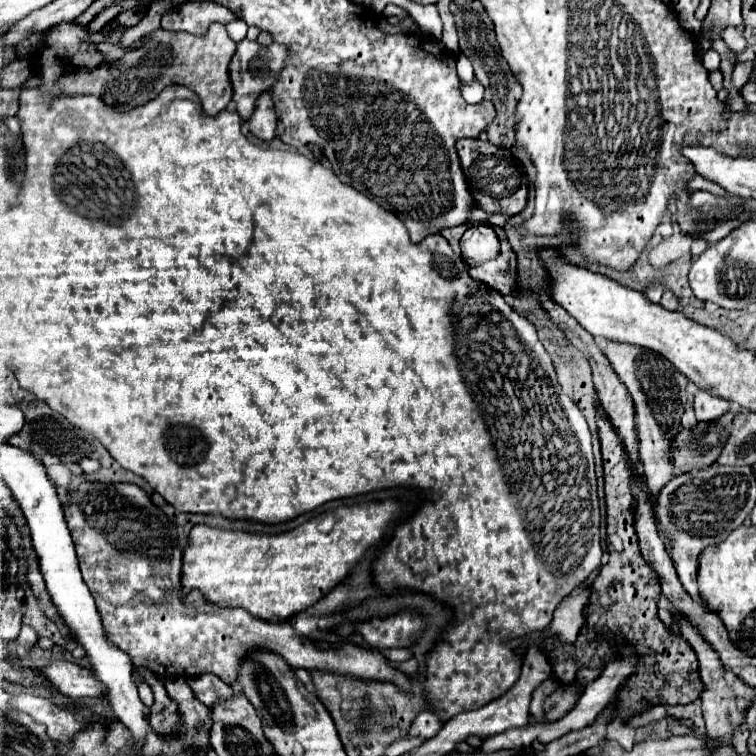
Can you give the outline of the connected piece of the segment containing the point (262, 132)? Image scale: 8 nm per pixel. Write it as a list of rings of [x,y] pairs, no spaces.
[[[263,93],[263,95],[259,95],[259,99],[255,103],[255,111],[249,117],[249,131],[257,139],[269,143],[275,137],[275,127],[277,127],[277,117],[275,117],[271,95]]]

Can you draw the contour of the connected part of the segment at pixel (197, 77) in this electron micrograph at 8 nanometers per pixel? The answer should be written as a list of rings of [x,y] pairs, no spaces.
[[[211,25],[211,29],[207,31],[207,35],[203,37],[195,37],[189,35],[185,31],[165,31],[165,29],[157,29],[149,35],[145,35],[143,43],[125,53],[119,63],[115,63],[115,71],[113,71],[113,79],[107,83],[107,91],[103,93],[103,103],[107,107],[115,107],[121,111],[131,111],[133,107],[145,105],[147,101],[151,101],[153,97],[157,97],[165,87],[169,85],[185,85],[191,91],[197,93],[197,97],[201,99],[201,107],[205,115],[217,115],[219,111],[223,111],[227,107],[227,103],[233,97],[233,89],[231,89],[231,81],[229,81],[229,61],[235,53],[235,43],[231,41],[231,37],[225,31],[225,25]]]

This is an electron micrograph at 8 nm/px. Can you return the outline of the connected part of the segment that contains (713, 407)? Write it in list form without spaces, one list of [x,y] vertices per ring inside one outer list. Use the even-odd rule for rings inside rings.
[[[697,391],[697,395],[695,395],[697,421],[713,421],[713,419],[721,417],[723,413],[727,413],[729,407],[731,407],[731,403],[727,403],[725,399],[719,399],[707,391]]]

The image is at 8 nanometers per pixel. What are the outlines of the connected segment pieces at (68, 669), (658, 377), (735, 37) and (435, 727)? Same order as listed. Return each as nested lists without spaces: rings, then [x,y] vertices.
[[[53,661],[51,665],[43,667],[43,677],[63,695],[73,699],[83,697],[103,697],[103,685],[95,675],[69,661]]]
[[[607,343],[603,349],[607,359],[611,361],[615,373],[627,387],[633,407],[635,407],[635,423],[637,423],[637,439],[639,439],[639,461],[643,465],[643,477],[645,485],[649,489],[651,501],[655,503],[661,489],[677,475],[675,467],[671,463],[671,443],[681,427],[681,415],[687,405],[687,377],[679,373],[671,361],[663,359],[659,353],[627,345],[627,343]]]
[[[723,27],[721,37],[723,37],[723,41],[727,43],[727,47],[729,47],[729,49],[733,49],[735,53],[745,51],[745,47],[747,47],[745,37],[743,37],[735,27]]]
[[[421,711],[421,715],[417,715],[415,721],[411,723],[409,735],[419,735],[423,739],[431,739],[439,729],[441,729],[439,717],[433,715],[431,711]]]

